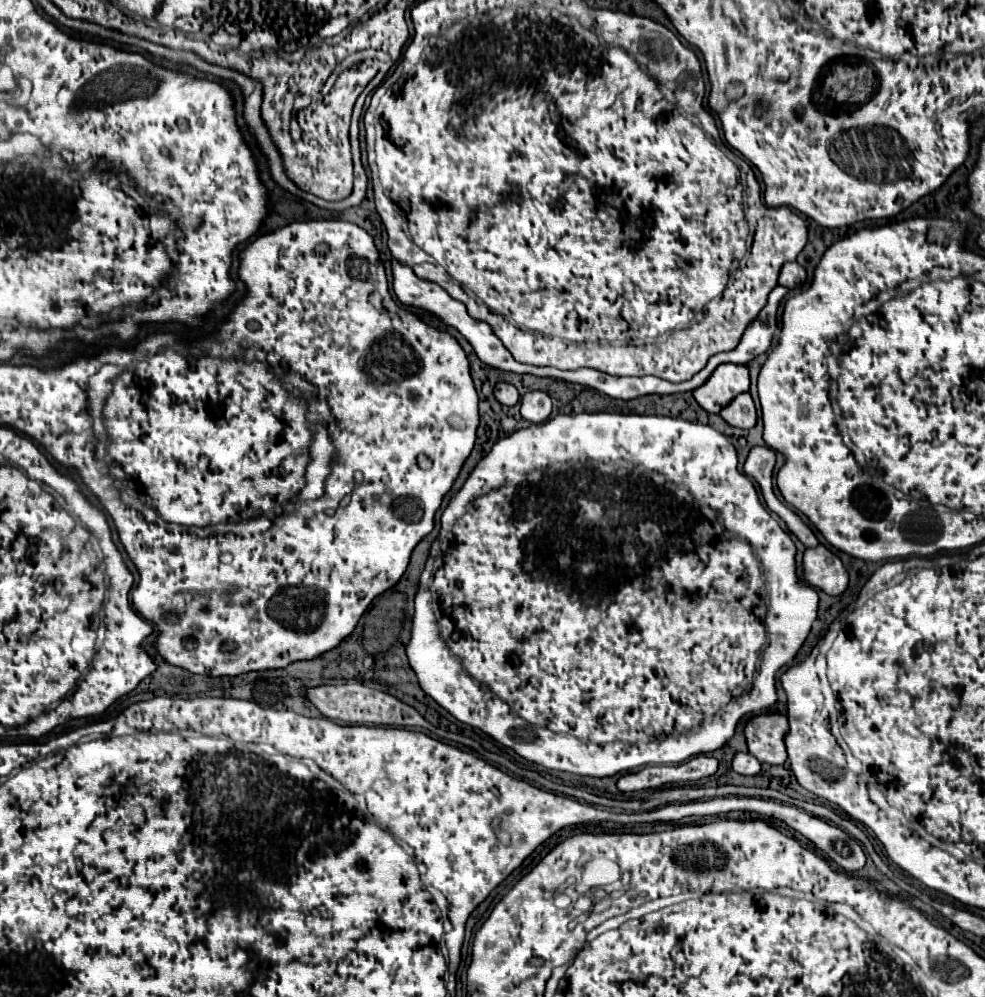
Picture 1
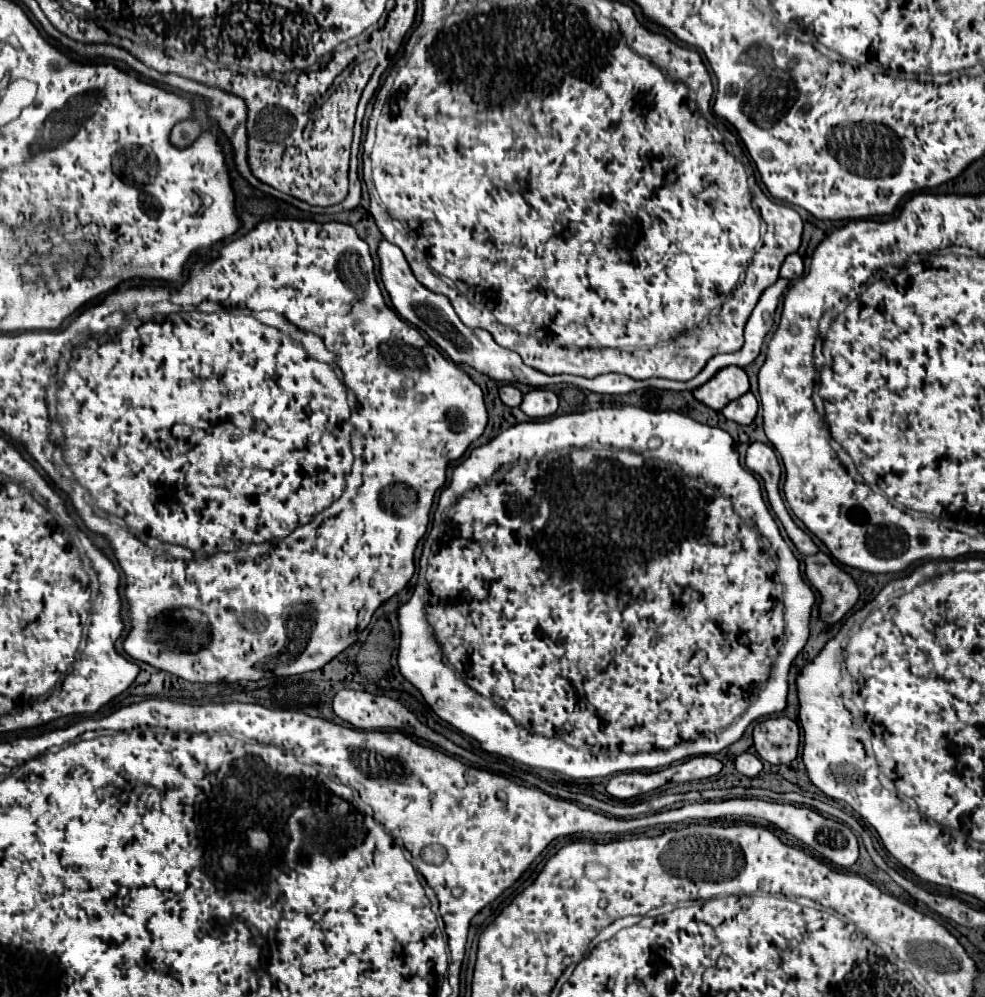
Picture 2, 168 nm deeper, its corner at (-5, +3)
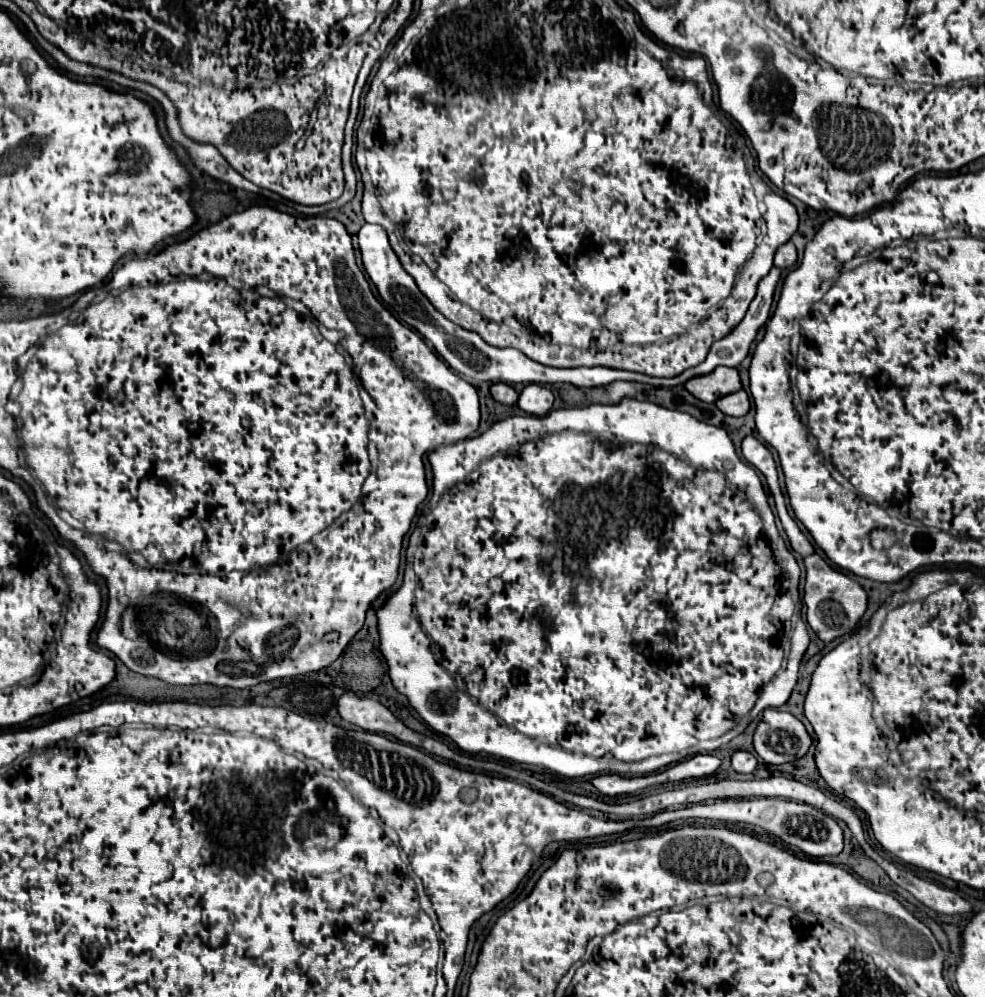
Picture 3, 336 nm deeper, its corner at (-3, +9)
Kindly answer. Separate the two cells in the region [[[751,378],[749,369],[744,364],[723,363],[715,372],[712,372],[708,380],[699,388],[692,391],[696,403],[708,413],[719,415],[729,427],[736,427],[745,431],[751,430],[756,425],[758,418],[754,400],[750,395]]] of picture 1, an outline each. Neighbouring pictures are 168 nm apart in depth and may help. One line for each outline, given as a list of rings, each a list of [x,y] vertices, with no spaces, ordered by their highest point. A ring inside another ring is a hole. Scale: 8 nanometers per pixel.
[[[723,363],[691,394],[703,410],[719,415],[724,406],[730,404],[738,394],[748,392],[750,386],[751,378],[747,365]]]
[[[750,392],[738,394],[730,404],[724,406],[719,416],[728,423],[729,427],[736,427],[745,431],[756,425],[758,418],[756,406]]]

